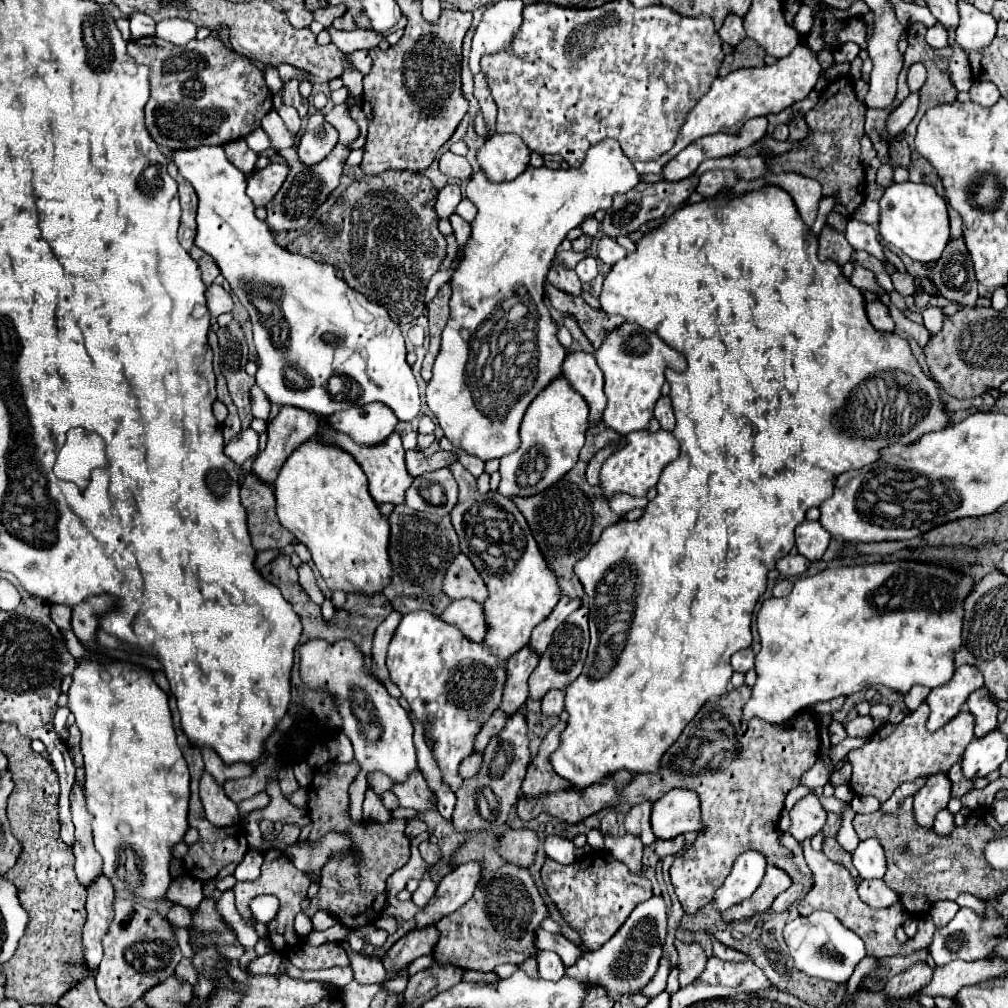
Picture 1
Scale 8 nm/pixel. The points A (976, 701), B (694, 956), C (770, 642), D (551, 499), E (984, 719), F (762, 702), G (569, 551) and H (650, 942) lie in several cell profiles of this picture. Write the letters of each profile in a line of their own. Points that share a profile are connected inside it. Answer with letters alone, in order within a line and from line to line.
A E
B
C F
D G
H

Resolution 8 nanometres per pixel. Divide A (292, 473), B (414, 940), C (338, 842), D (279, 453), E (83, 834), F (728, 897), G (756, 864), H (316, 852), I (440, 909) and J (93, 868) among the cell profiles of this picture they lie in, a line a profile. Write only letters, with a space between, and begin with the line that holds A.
A
B
C H
D
E J
F G
I

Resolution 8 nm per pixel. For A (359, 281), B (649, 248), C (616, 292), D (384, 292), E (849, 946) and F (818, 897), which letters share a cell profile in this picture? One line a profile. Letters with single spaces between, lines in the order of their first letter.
A D
B C
E
F

